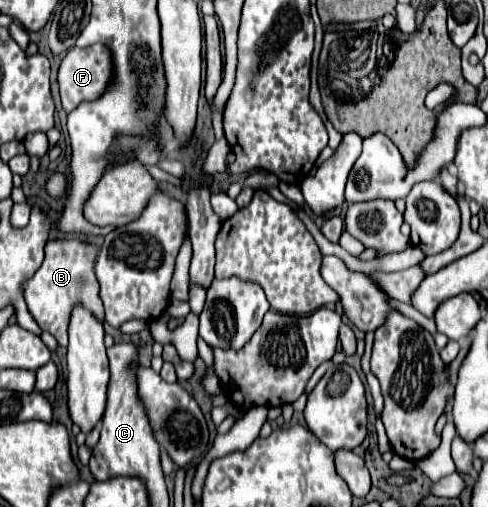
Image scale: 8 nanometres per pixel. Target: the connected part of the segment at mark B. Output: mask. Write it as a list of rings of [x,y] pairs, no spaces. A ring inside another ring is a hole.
[[[77,238],[49,240],[45,246],[45,260],[41,268],[25,284],[25,302],[29,306],[29,312],[33,314],[41,330],[47,330],[51,336],[55,336],[59,346],[67,346],[67,326],[71,318],[71,308],[75,308],[75,304],[83,304],[83,308],[91,310],[103,322],[104,307],[97,296],[99,284],[93,274],[93,264],[97,256],[99,246],[95,244],[81,242]]]

